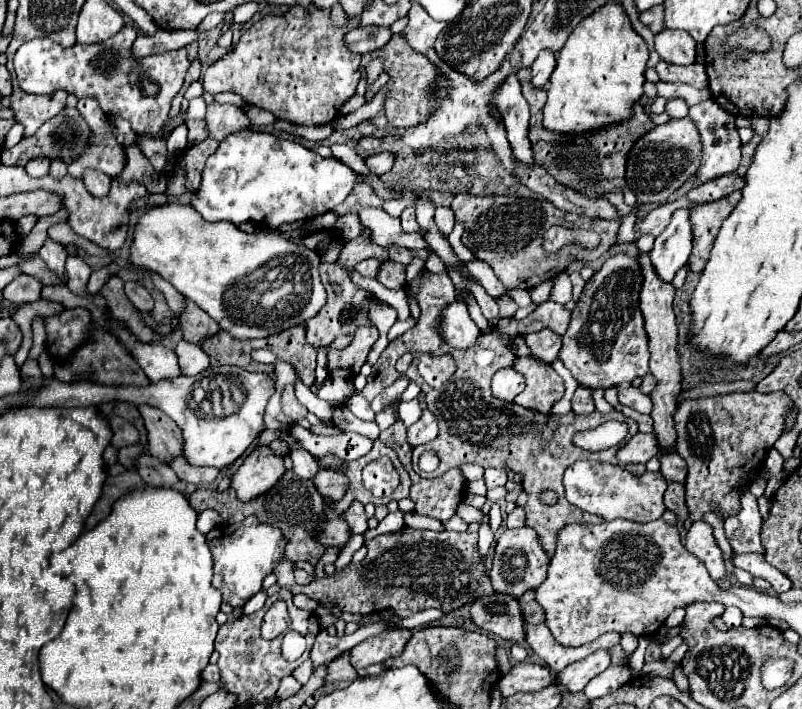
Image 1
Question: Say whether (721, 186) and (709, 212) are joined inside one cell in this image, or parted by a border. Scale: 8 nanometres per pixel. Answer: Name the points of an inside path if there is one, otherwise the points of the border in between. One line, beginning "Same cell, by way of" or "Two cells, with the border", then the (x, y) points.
Two cells, with the border (693, 206), (721, 200), (722, 197), (727, 197), (730, 193), (733, 193), (737, 190), (741, 190)

